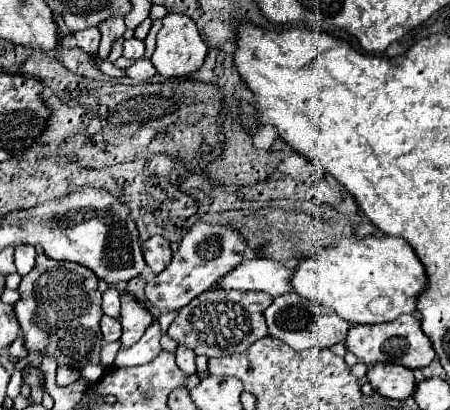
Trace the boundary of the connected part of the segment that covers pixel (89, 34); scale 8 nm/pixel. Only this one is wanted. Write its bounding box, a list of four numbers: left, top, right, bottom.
[75,29,101,55]

